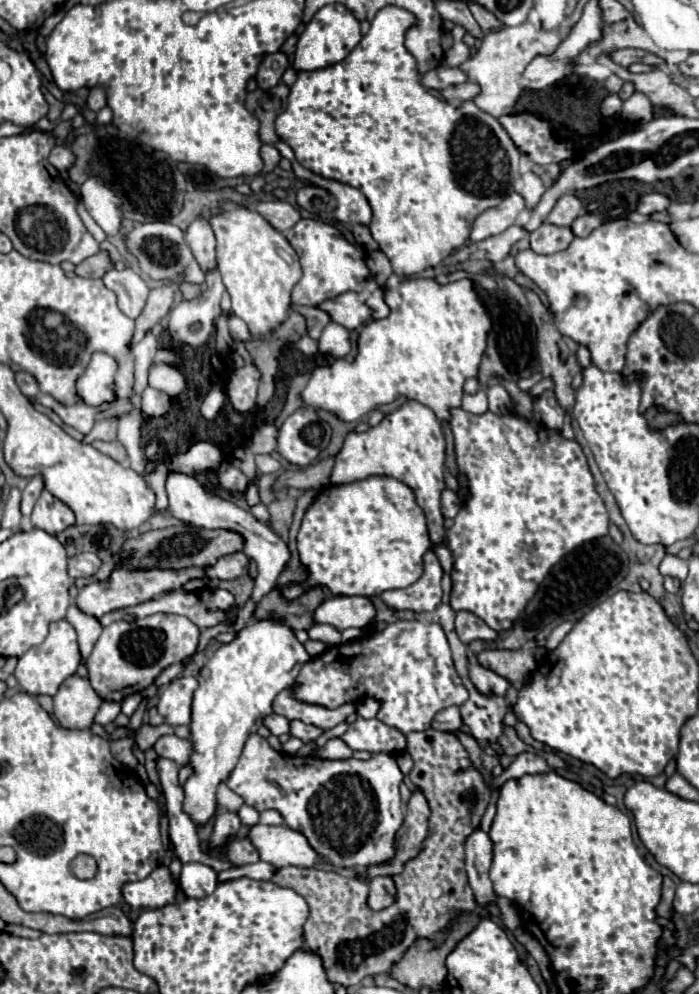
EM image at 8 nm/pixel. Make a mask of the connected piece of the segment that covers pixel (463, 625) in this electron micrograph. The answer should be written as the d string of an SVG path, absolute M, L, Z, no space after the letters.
M460 611L456 615L456 631L464 643L470 643L474 639L490 641L496 637L496 631L492 631L480 617L470 611Z

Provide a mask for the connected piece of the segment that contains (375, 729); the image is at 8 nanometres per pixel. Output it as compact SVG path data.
M358 717L340 739L354 751L358 749L370 753L400 753L406 747L406 737L400 735L400 731L380 723L378 719L362 717Z

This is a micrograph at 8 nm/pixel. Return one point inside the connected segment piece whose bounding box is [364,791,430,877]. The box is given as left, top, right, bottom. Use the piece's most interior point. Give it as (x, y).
(410, 839)

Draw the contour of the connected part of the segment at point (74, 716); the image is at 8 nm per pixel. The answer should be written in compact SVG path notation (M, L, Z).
M70 675L54 695L54 717L66 729L88 729L100 705L102 699L92 685L80 675Z

